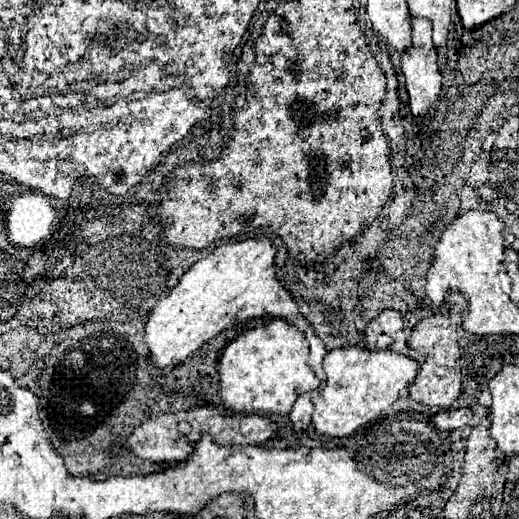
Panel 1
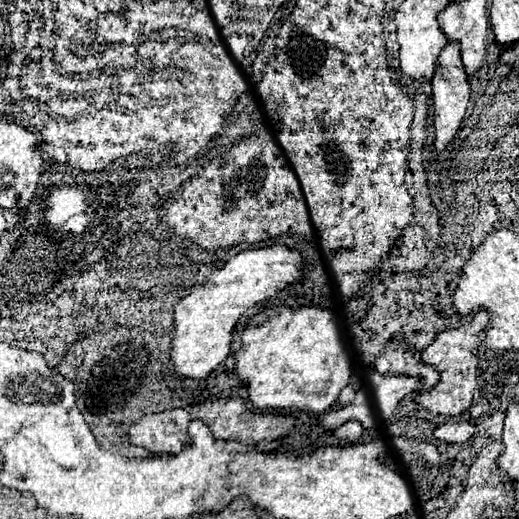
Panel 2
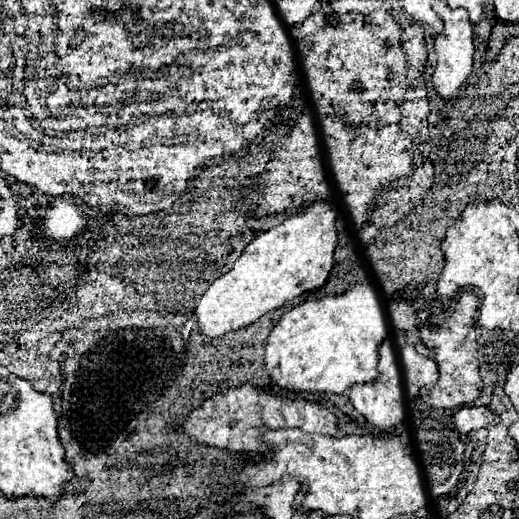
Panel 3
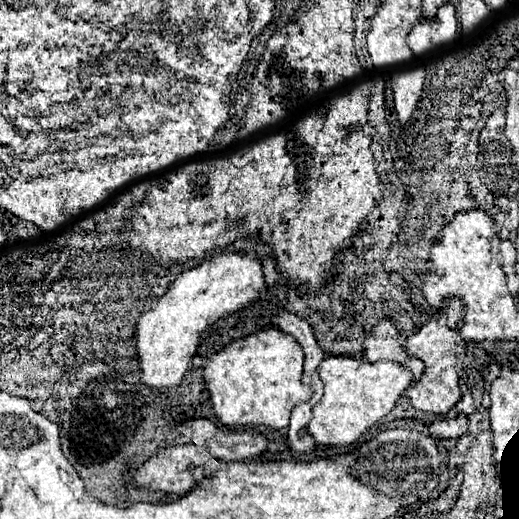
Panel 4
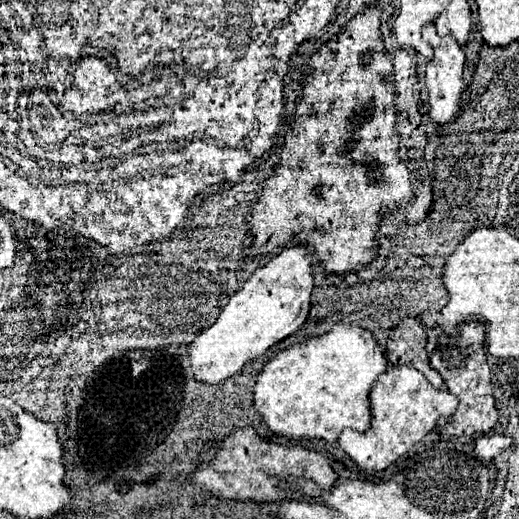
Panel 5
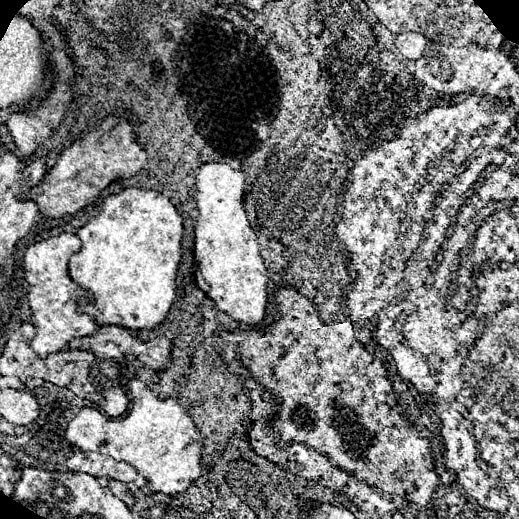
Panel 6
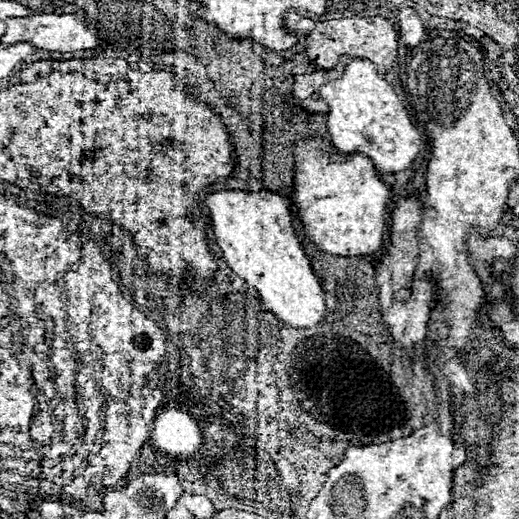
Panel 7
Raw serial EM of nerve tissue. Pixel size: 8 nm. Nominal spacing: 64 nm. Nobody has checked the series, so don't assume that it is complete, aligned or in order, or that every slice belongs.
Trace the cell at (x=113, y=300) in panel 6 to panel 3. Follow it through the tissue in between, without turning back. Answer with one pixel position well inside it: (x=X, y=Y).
(x=330, y=344)

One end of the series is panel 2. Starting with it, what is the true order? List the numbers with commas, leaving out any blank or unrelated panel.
2, 4, 1, 7, 3, 5, 6

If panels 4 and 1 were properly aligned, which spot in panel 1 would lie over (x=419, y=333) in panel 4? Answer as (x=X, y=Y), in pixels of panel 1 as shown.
(x=423, y=328)

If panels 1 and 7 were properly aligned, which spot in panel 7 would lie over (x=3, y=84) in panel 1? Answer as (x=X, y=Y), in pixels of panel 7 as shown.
(x=38, y=449)

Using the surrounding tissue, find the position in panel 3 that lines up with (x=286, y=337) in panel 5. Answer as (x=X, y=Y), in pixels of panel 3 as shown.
(x=306, y=290)

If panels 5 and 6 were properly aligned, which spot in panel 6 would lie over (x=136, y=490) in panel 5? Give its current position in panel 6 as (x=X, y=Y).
(x=157, y=41)

